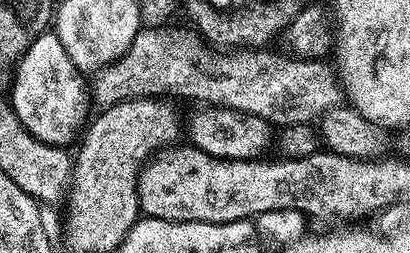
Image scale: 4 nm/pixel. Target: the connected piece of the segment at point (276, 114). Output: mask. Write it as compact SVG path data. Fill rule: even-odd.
M190 25L187 26L179 26L174 30L174 32L167 28L149 28L149 26L142 27L137 36L134 37L133 44L130 45L129 49L127 49L125 53L118 58L118 60L114 61L113 64L106 65L105 68L92 73L91 78L94 78L94 82L93 80L91 82L92 101L94 103L96 101L98 103L98 107L106 108L115 103L123 102L125 99L165 96L167 95L165 93L170 92L171 95L179 98L201 100L200 102L205 103L206 105L225 106L233 110L244 111L246 114L261 116L264 120L277 128L314 123L316 120L322 118L324 114L328 114L329 111L336 109L336 107L344 101L345 95L339 81L338 73L336 73L333 69L330 61L320 60L318 58L300 58L287 54L284 54L285 56L283 56L281 54L271 52L272 50L267 48L235 48L232 50L219 51L216 47L209 45L198 31L195 31Z

